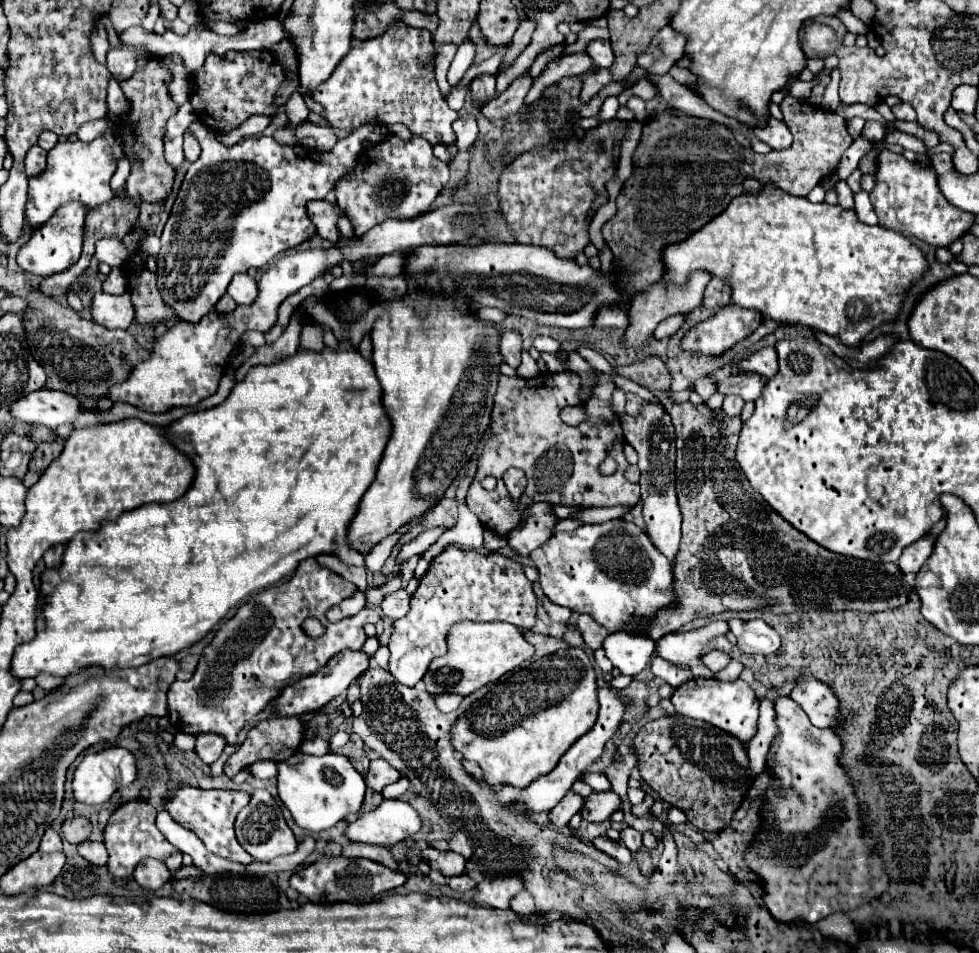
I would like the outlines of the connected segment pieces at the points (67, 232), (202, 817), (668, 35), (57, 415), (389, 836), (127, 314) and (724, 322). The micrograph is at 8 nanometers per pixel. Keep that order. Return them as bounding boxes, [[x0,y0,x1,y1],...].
[[17,203,87,277],[163,783,251,863],[637,25,687,75],[11,389,85,429],[347,799,421,847],[89,293,135,329],[681,305,763,357]]

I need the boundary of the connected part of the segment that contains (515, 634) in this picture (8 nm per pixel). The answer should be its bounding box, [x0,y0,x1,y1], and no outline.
[423,621,535,695]

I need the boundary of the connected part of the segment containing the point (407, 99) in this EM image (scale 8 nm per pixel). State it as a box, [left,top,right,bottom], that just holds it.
[313,23,459,145]

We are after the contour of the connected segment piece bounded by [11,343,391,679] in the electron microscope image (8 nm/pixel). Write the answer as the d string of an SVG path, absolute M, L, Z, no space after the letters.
M339 343L339 349L325 347L323 353L315 351L297 351L293 357L287 357L273 365L257 365L253 367L243 381L235 383L229 397L211 409L187 413L171 425L163 427L165 439L169 439L177 451L181 451L195 467L195 477L191 487L183 497L171 503L147 503L133 511L119 515L117 521L107 521L97 533L77 533L65 549L63 563L59 569L45 571L43 575L43 605L41 615L37 619L37 635L33 641L23 643L15 649L11 661L11 673L17 679L35 677L39 673L49 673L57 677L65 677L69 673L79 671L87 665L101 665L103 669L113 667L141 667L153 659L175 655L183 647L193 645L203 639L235 605L239 605L245 597L267 589L293 575L297 565L307 557L317 557L321 553L333 553L347 565L363 565L363 555L349 549L345 541L345 531L355 515L357 503L375 479L377 465L381 461L385 443L391 433L391 423L383 413L381 405L381 389L373 371L373 363L365 361L355 349L347 343Z

